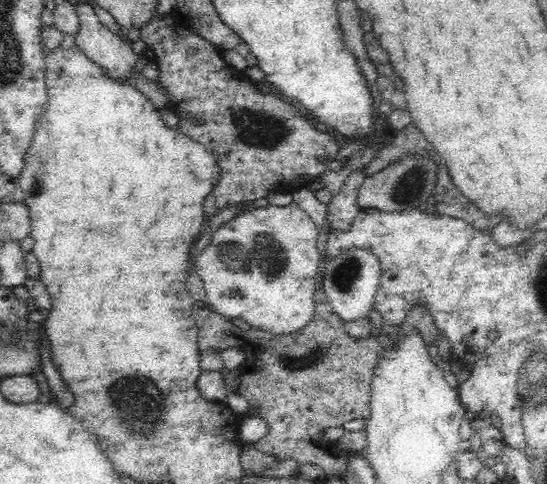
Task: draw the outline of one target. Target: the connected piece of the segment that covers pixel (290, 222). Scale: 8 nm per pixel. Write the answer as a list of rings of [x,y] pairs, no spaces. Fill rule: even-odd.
[[[294,202],[285,206],[268,204],[268,206],[260,206],[260,208],[246,208],[245,210],[240,210],[232,220],[224,222],[222,226],[218,226],[211,234],[212,241],[208,244],[208,248],[205,248],[204,252],[195,260],[195,270],[197,276],[200,277],[201,282],[204,284],[206,301],[216,308],[218,315],[230,320],[244,320],[252,329],[268,330],[268,333],[274,335],[292,336],[304,330],[305,326],[308,326],[308,321],[314,318],[314,312],[316,312],[315,292],[317,290],[317,274],[321,257],[316,245],[316,242],[318,242],[318,230],[314,221],[304,210]]]

